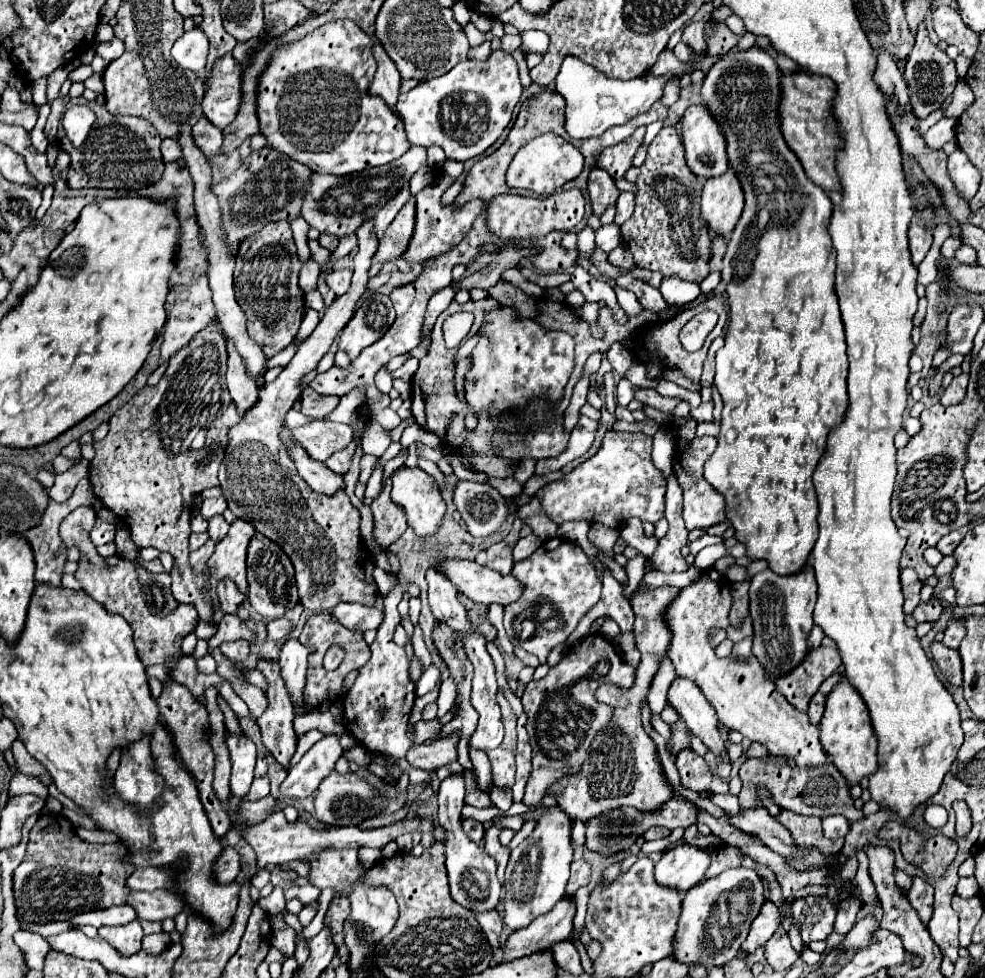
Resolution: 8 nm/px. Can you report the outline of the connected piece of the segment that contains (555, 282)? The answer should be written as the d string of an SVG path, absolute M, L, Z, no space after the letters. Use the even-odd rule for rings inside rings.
M522 268L524 278L539 285L543 290L558 287L559 285L569 282L571 276L565 273L555 273L549 275L539 275L531 269Z

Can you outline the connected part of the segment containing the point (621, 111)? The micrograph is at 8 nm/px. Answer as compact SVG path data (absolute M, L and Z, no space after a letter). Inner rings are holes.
M565 57L557 75L557 93L565 99L565 131L571 139L591 139L603 135L613 125L623 125L629 119L645 113L657 99L661 99L663 85L673 77L645 75L641 79L609 79L595 67L589 67L577 57Z

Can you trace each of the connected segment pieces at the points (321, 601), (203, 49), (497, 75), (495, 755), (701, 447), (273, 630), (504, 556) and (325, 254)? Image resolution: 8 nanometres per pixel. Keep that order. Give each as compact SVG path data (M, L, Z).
M373 219L361 223L355 235L359 239L359 253L353 259L355 271L349 291L333 301L309 339L301 343L291 363L283 367L281 375L273 383L267 383L267 387L263 385L259 389L257 403L235 427L231 427L225 459L219 467L221 491L229 503L229 509L239 519L249 521L257 533L283 547L295 565L301 605L315 613L329 611L337 603L375 605L377 599L377 585L371 575L371 553L363 547L359 533L359 511L351 505L345 491L339 491L335 497L325 497L311 491L311 487L299 477L297 467L279 437L283 427L281 421L291 405L301 397L301 379L317 367L339 331L351 321L357 301L367 289L367 271L379 247Z
M195 27L193 31L187 31L177 39L177 43L171 49L171 55L181 67L201 73L205 69L207 49L209 41L205 39L205 33L199 27Z
M501 49L491 53L489 61L463 61L449 73L423 81L409 93L399 95L397 111L405 123L407 141L411 145L439 145L447 159L467 161L491 147L509 125L515 105L521 97L517 63Z
M499 687L497 691L497 703L501 707L501 721L505 725L505 739L497 749L485 751L491 763L491 775L493 775L493 785L495 787L513 787L515 783L515 749L517 749L517 715L513 713L509 701L503 695L503 689Z
M693 437L683 449L679 447L677 457L673 453L673 473L677 475L677 481L683 489L683 519L685 519L687 531L707 529L715 523L725 521L725 507L723 507L725 499L721 499L721 495L717 495L717 491L713 491L709 483L705 483L705 477L703 477L705 459L709 459L715 447L717 447L715 437Z
M285 617L273 620L267 624L267 633L270 639L275 641L286 638L291 633L291 622Z
M515 519L511 533L509 533L501 543L491 545L489 549L481 551L481 553L475 557L475 561L477 561L479 565L483 565L483 567L489 567L489 569L499 571L501 575L509 575L511 569L513 569L513 557L511 557L511 553L513 553L515 543L519 541L519 529L521 529L521 527L523 527L523 521L521 521L521 519Z
M308 240L308 245L312 258L317 261L320 266L320 273L328 271L330 267L328 267L326 263L329 260L331 252L321 247L317 240Z

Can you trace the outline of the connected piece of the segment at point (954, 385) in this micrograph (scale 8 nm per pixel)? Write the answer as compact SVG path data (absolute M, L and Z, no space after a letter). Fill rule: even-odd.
M961 373L959 377L955 377L955 379L951 381L951 385L943 391L939 403L945 405L945 407L947 407L947 405L957 405L957 403L961 403L963 397L965 397L965 391L967 391L967 381L969 381L969 375L967 375L967 373Z

